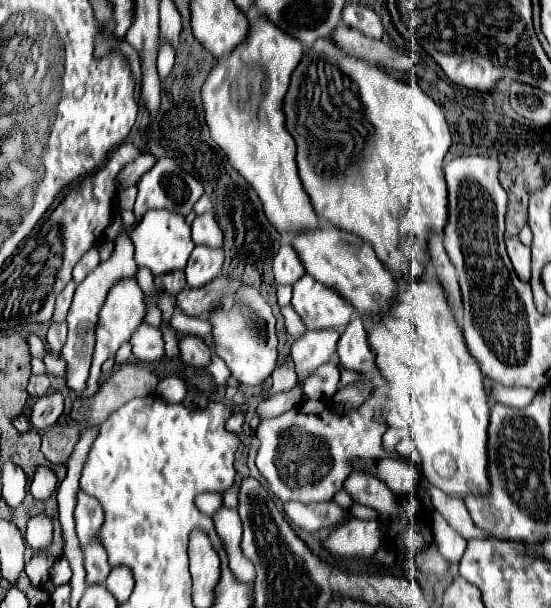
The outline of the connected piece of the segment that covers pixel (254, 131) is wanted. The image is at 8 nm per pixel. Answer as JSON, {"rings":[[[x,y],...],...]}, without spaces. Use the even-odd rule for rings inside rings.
{"rings":[[[255,17],[251,19],[247,41],[213,67],[201,91],[207,113],[205,119],[213,141],[225,151],[229,163],[239,171],[239,175],[243,175],[255,189],[263,203],[265,217],[279,233],[301,233],[319,227],[319,217],[299,179],[295,161],[297,145],[287,131],[283,113],[283,99],[291,83],[291,73],[301,63],[303,55],[305,49],[299,39],[283,35],[263,17]],[[231,75],[235,75],[233,81]]]}

